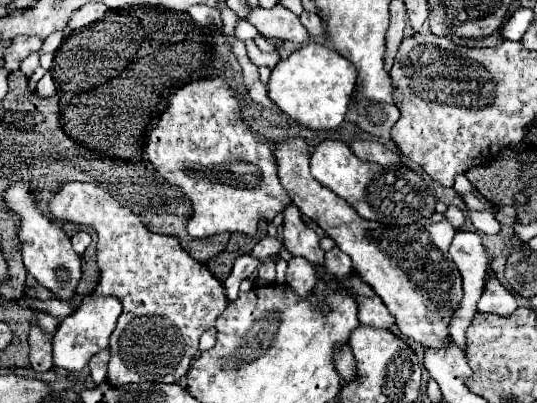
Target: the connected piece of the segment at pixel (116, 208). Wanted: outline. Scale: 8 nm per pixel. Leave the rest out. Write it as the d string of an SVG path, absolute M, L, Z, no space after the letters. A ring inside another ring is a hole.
M67 183L51 201L51 213L59 221L89 225L97 231L97 267L101 279L93 297L117 297L123 313L111 335L111 359L107 381L113 387L157 381L177 383L197 357L199 337L215 327L229 299L223 283L209 267L183 251L173 235L151 233L139 217L93 183Z

